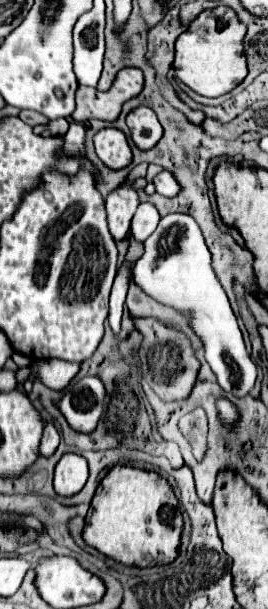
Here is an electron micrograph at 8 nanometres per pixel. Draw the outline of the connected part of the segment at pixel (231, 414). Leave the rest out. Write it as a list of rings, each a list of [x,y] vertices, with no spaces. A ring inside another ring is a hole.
[[[225,398],[217,400],[217,408],[219,408],[219,416],[225,426],[233,426],[237,422],[237,408],[229,400]]]

